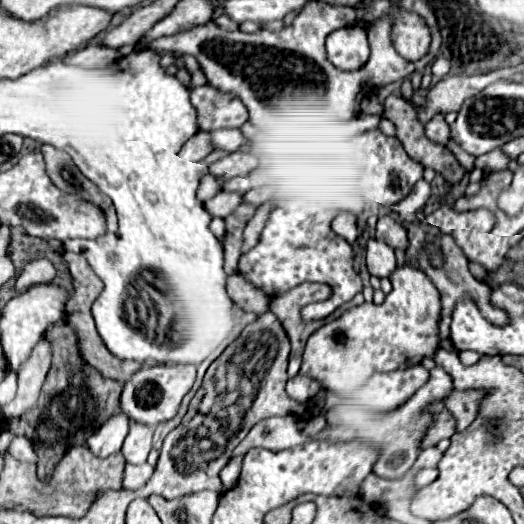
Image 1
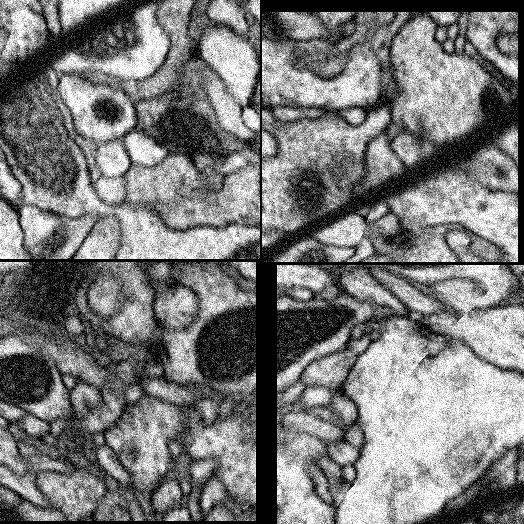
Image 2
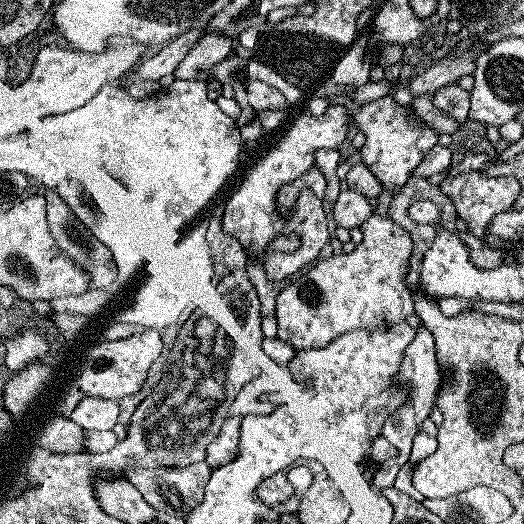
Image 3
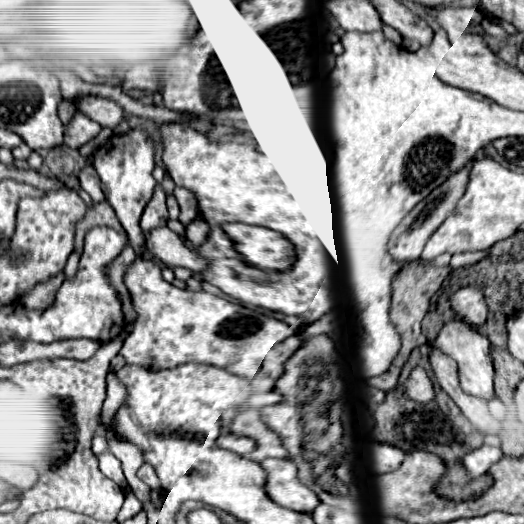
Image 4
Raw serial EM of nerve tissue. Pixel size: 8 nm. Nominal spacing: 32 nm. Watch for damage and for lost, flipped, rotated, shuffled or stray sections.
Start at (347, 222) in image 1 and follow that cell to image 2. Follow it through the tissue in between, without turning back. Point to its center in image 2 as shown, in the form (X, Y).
(212, 493)

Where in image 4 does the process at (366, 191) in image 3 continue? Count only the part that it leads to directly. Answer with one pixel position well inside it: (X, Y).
(155, 214)

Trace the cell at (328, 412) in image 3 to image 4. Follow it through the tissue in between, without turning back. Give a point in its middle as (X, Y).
(183, 419)

